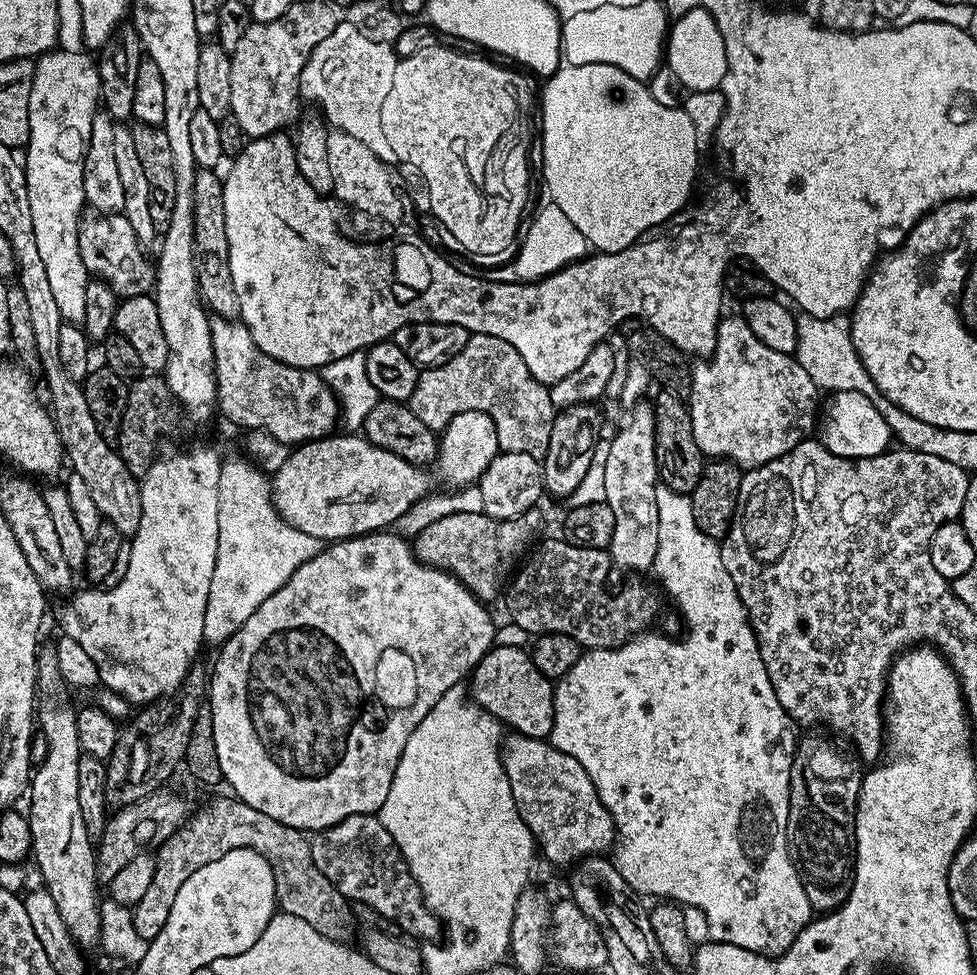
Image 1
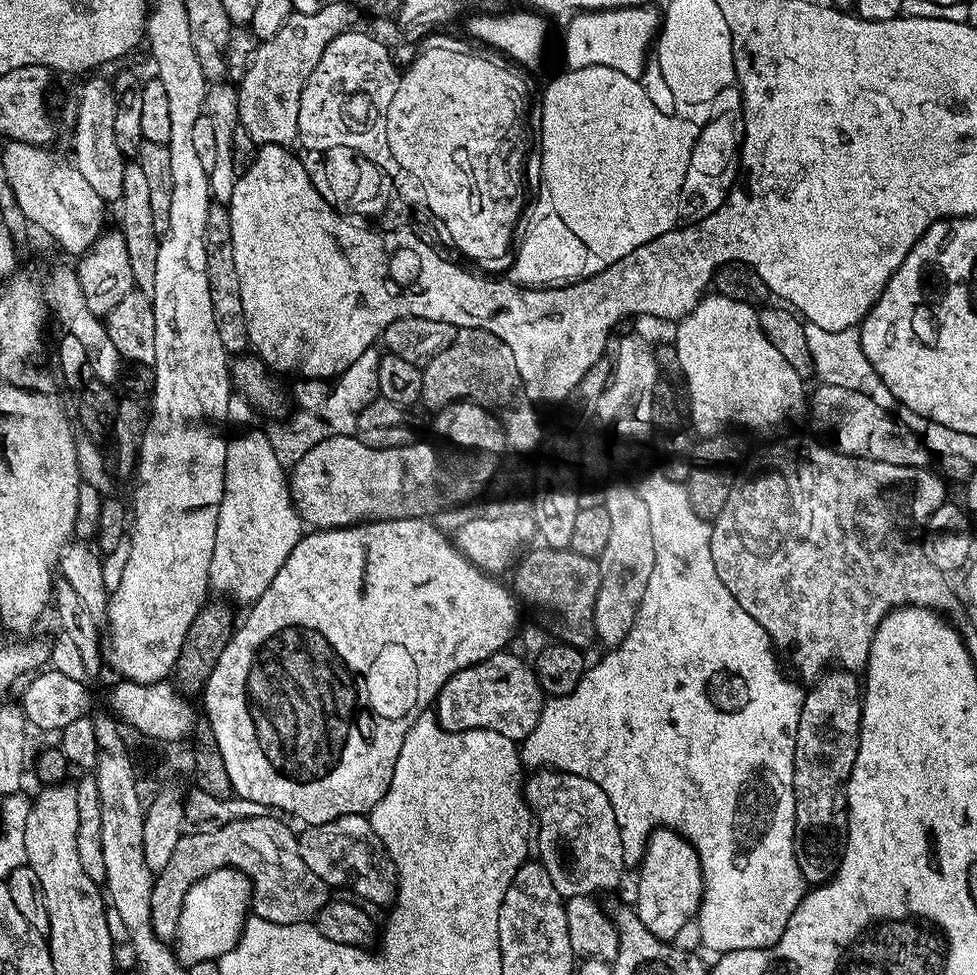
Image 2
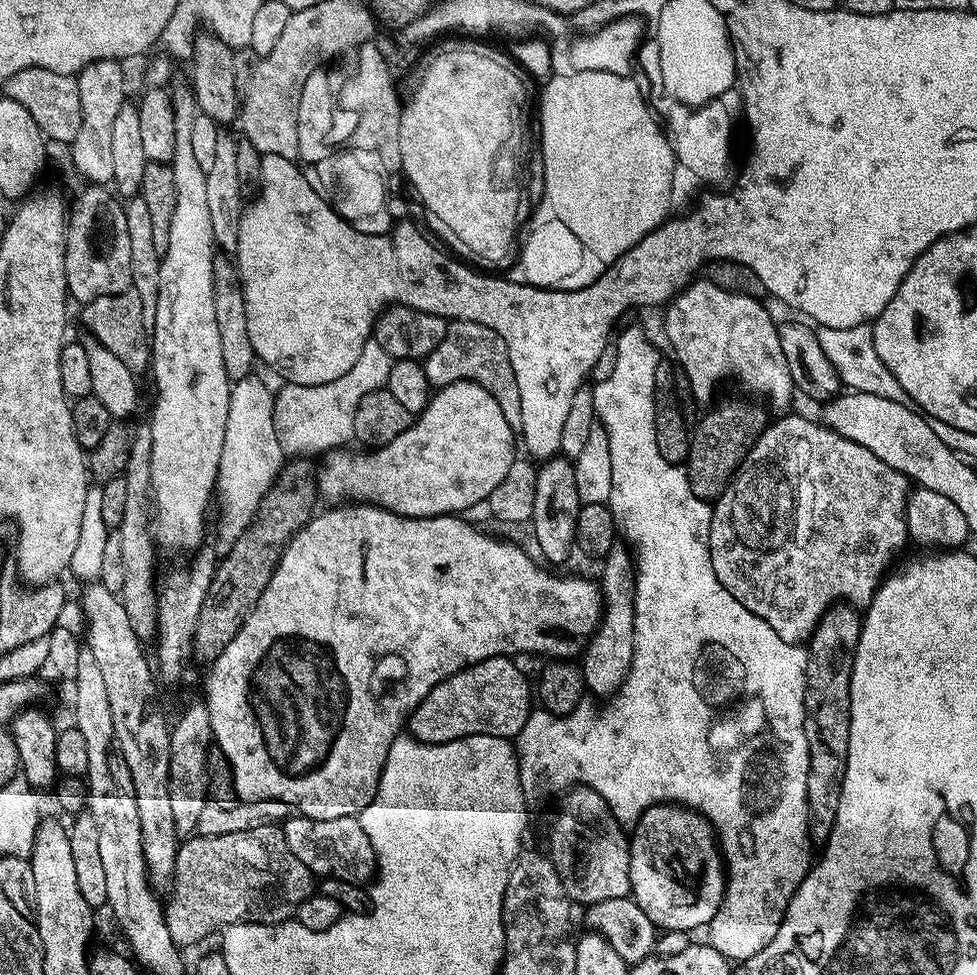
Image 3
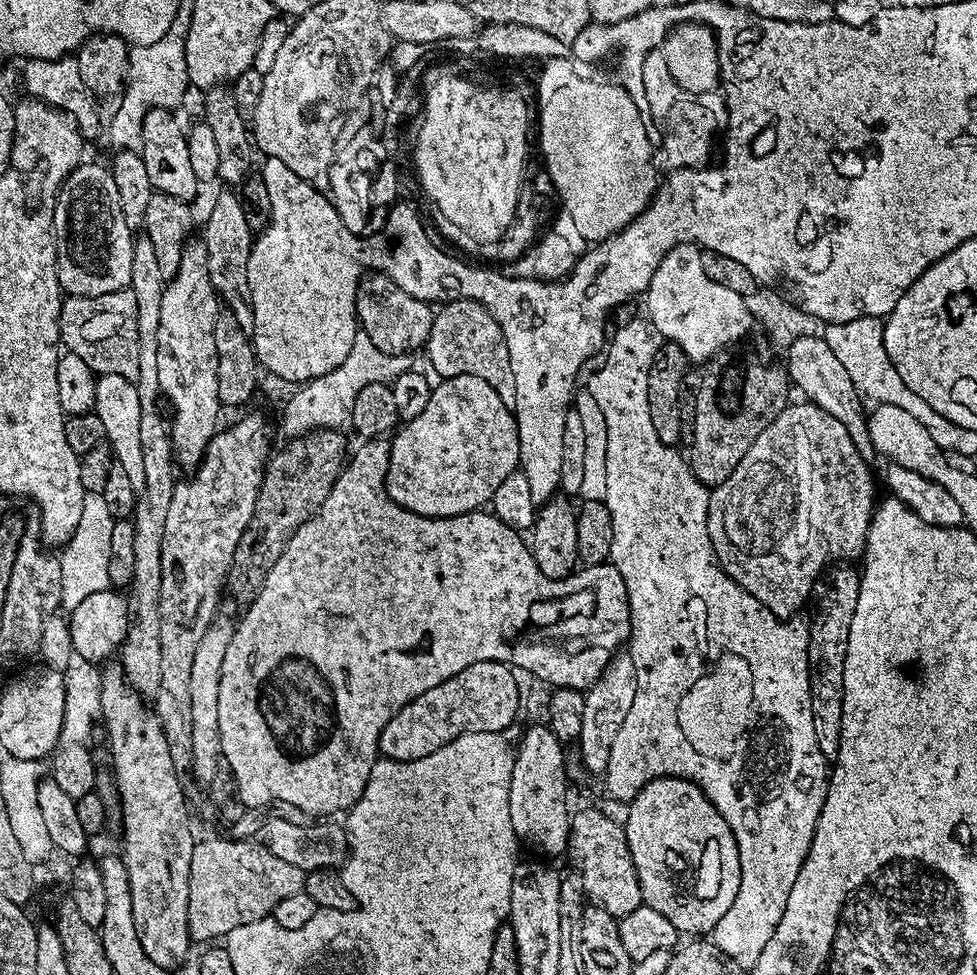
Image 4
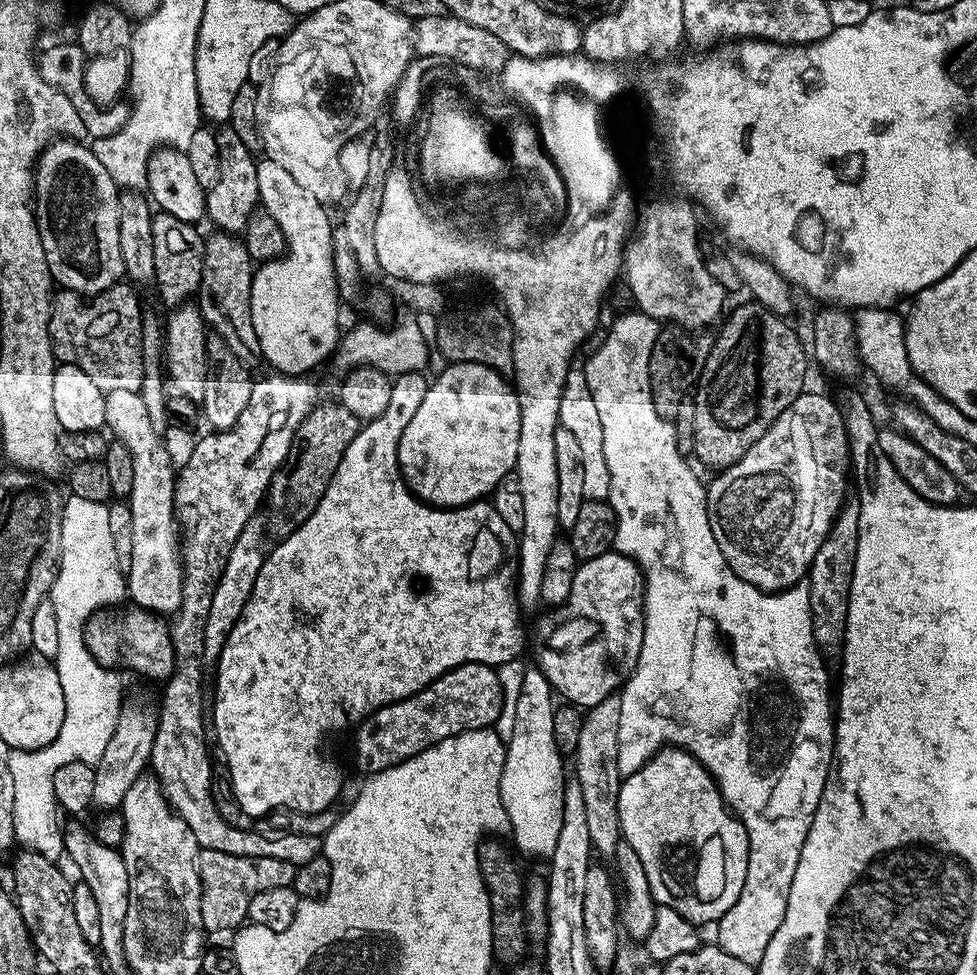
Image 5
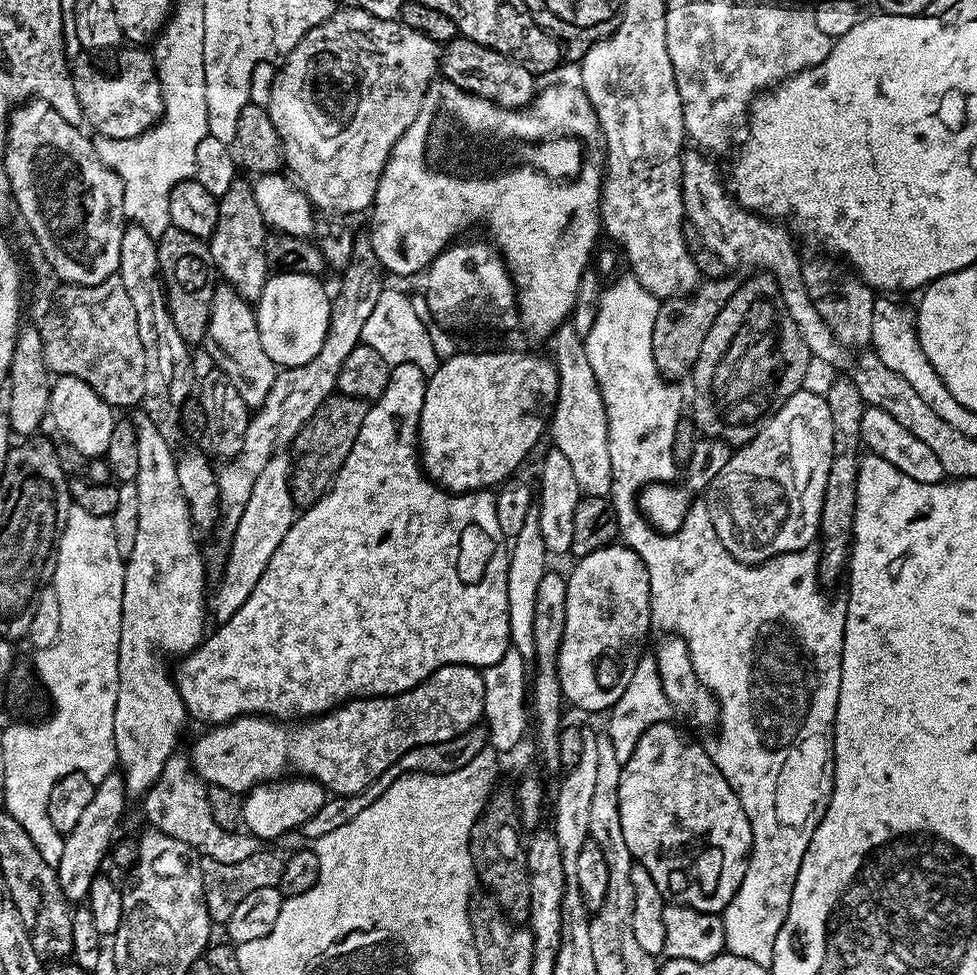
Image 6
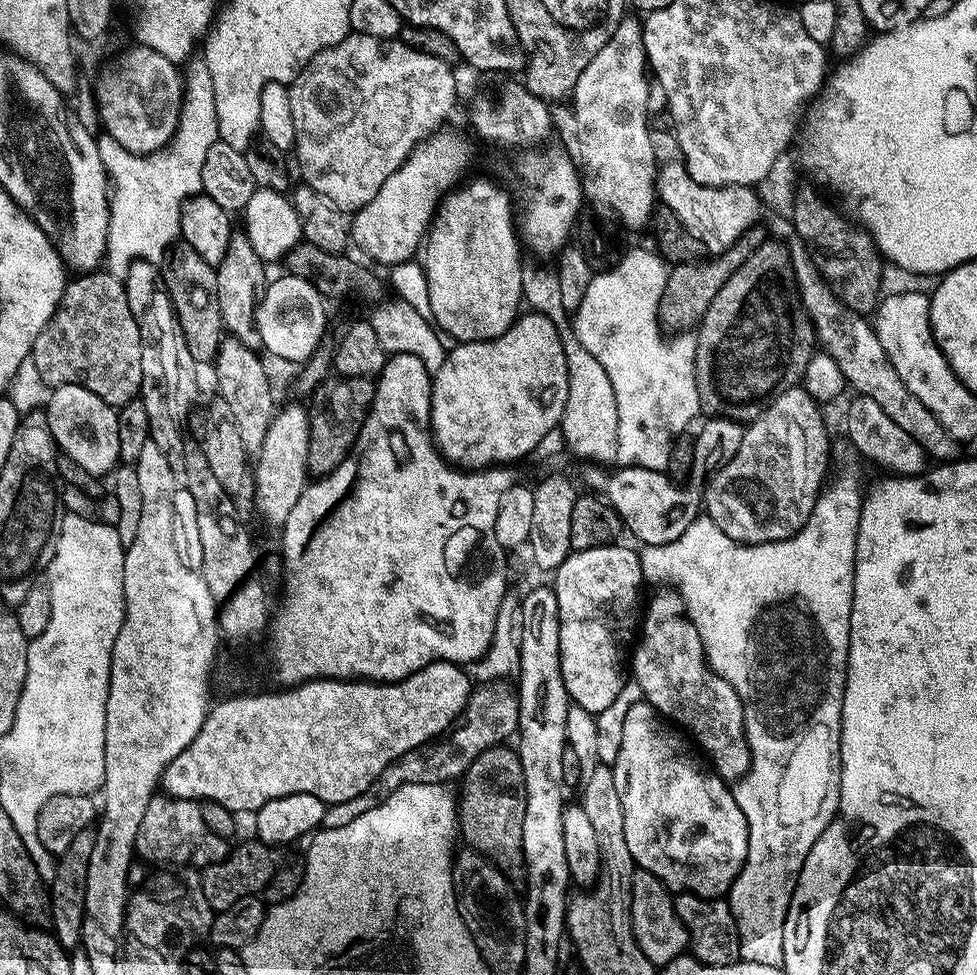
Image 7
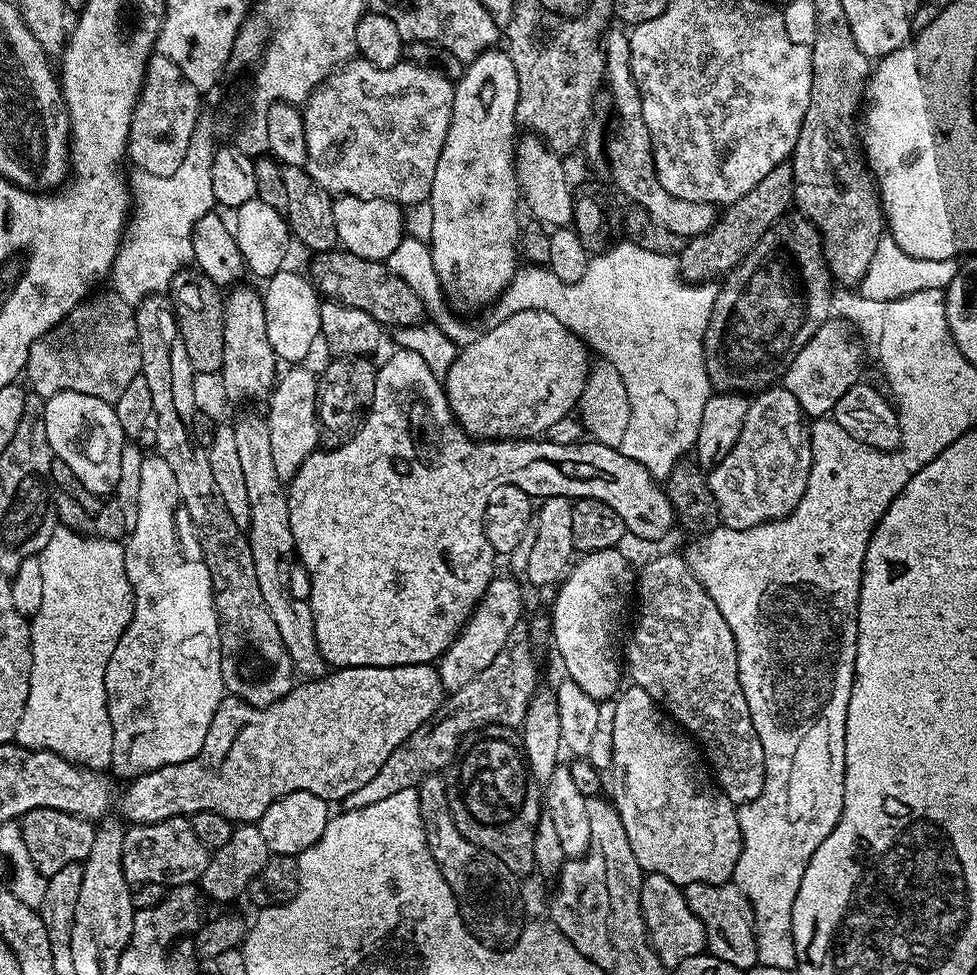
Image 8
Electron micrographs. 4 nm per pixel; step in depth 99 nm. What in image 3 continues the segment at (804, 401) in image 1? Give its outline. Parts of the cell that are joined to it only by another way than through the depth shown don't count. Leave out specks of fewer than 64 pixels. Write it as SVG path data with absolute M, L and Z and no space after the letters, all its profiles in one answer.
M707 278L693 279L688 287L672 297L666 308L668 313L664 316L664 332L668 335L668 344L672 347L673 354L676 355L675 363L678 368L680 363L680 368L684 371L689 386L692 387L694 399L711 401L716 387L723 380L737 380L745 388L745 393L763 398L773 409L784 408L791 402L794 385L790 374L790 362L786 362L786 354L782 354L777 321L772 321L771 314L763 308L764 306L761 301L749 296L730 294L711 284Z

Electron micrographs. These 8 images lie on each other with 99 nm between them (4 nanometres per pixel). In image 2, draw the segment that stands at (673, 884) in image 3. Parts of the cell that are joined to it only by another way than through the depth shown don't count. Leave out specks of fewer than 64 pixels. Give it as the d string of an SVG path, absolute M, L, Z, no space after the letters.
M658 828L648 837L648 850L638 865L640 881L636 884L634 907L642 926L654 938L675 941L686 922L697 919L704 897L704 871L696 848L685 836L671 828Z

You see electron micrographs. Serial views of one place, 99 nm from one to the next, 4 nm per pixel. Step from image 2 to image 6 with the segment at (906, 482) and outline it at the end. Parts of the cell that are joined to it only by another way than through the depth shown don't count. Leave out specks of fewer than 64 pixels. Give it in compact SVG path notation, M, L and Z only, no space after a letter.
M808 391L795 392L782 406L782 410L778 410L778 414L774 414L774 418L770 418L770 422L766 422L766 426L751 442L739 445L733 451L730 462L726 462L726 466L722 466L720 473L707 486L706 503L710 510L710 522L722 542L722 546L726 546L728 553L743 564L763 564L766 560L773 560L775 556L785 556L787 552L800 552L803 548L813 547L814 541L817 539L820 531L822 502L826 494L826 477L830 475L830 462L834 458L834 422L830 422L830 406L827 399L821 393L819 396L816 392Z

